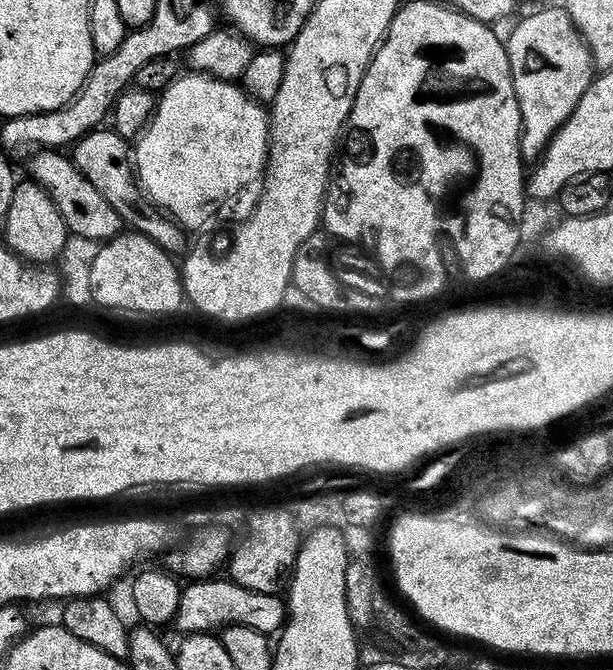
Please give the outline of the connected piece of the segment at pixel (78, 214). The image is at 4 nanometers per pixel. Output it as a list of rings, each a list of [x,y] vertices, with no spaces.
[[[63,151],[34,152],[27,164],[27,175],[48,191],[54,206],[58,206],[58,214],[62,214],[64,225],[68,227],[73,237],[81,236],[84,240],[103,242],[113,240],[114,237],[120,235],[122,221],[118,210],[114,210],[114,206],[110,206],[110,202],[106,202],[106,198],[102,198],[102,194],[98,194],[98,190],[94,190],[90,182],[86,182],[78,166],[74,166],[74,162]]]

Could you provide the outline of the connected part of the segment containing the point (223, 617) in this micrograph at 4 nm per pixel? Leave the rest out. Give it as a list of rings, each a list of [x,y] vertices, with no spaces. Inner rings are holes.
[[[200,578],[195,582],[189,583],[192,585],[190,585],[189,588],[187,585],[187,587],[181,591],[178,614],[174,621],[174,628],[177,628],[180,634],[187,634],[189,632],[215,633],[217,630],[227,628],[230,624],[250,626],[254,630],[265,634],[276,634],[283,629],[286,619],[286,612],[283,607],[251,608],[248,603],[254,600],[253,593],[247,592],[242,586],[232,583],[231,579],[223,579],[224,580],[211,580],[208,578]],[[224,592],[228,596],[224,596]],[[232,596],[237,596],[244,604],[236,604],[235,598]]]

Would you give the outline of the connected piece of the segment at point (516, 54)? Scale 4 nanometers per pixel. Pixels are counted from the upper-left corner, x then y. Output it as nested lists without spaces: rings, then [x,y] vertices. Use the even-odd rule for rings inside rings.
[[[563,7],[544,8],[520,20],[506,36],[514,94],[520,111],[520,154],[532,162],[543,153],[594,79],[592,56]]]

